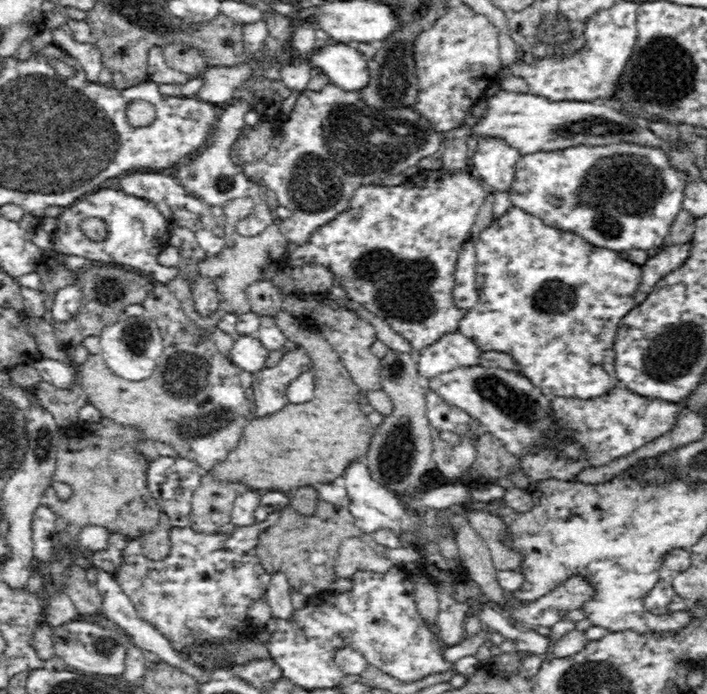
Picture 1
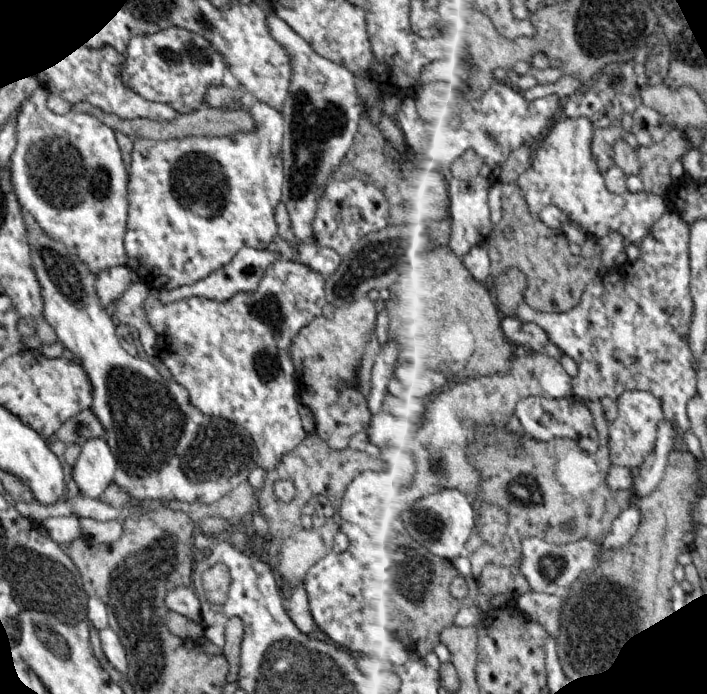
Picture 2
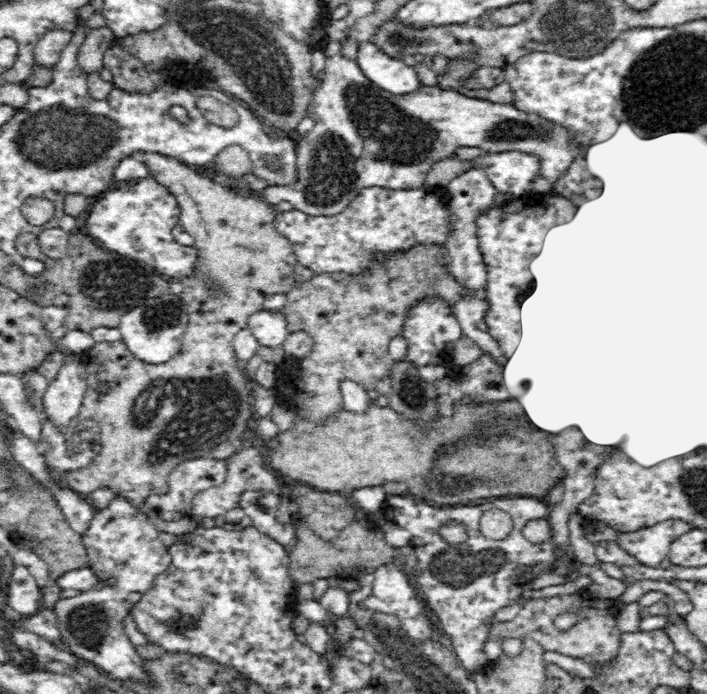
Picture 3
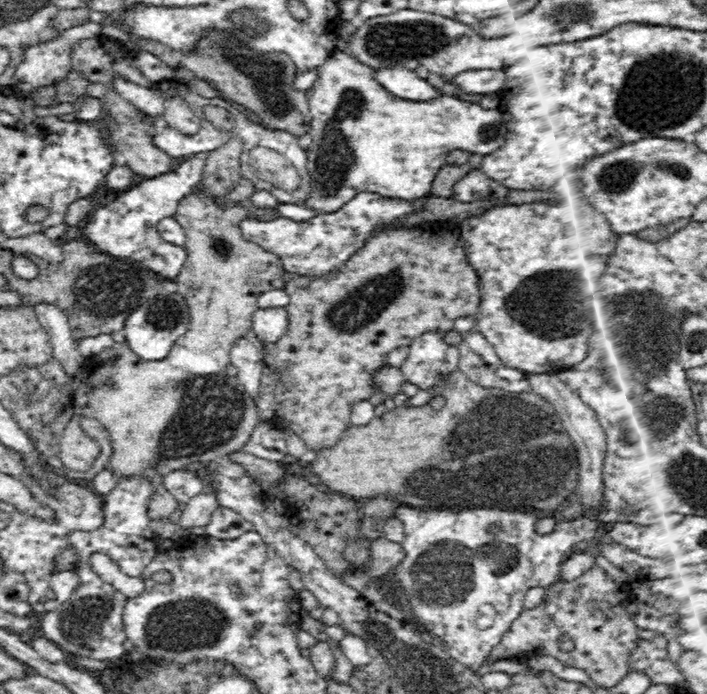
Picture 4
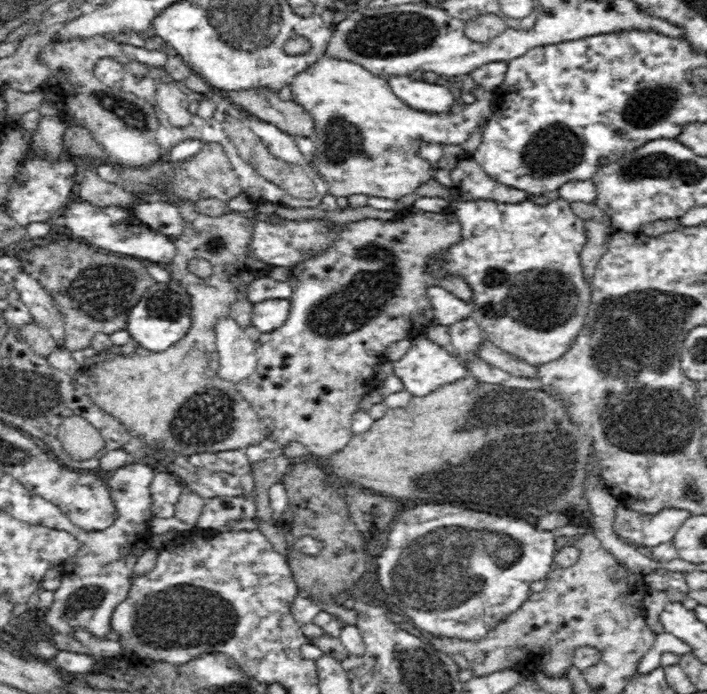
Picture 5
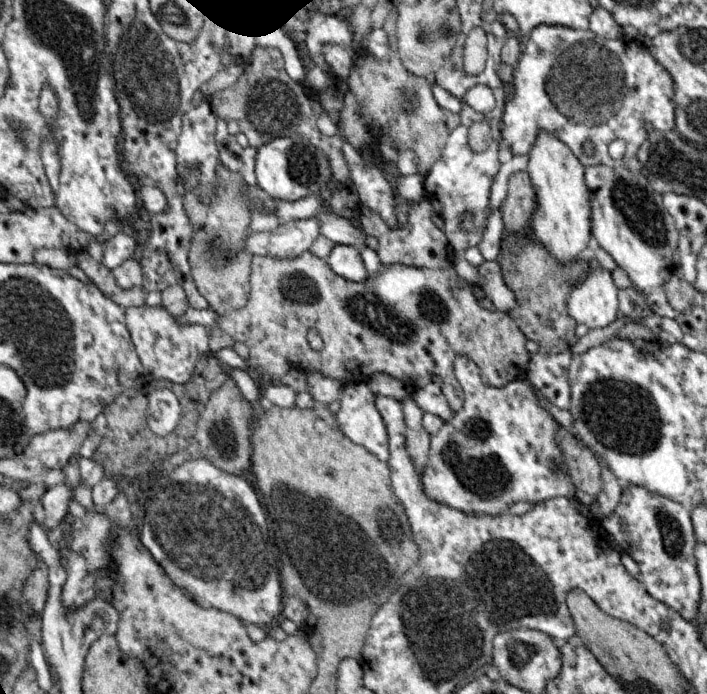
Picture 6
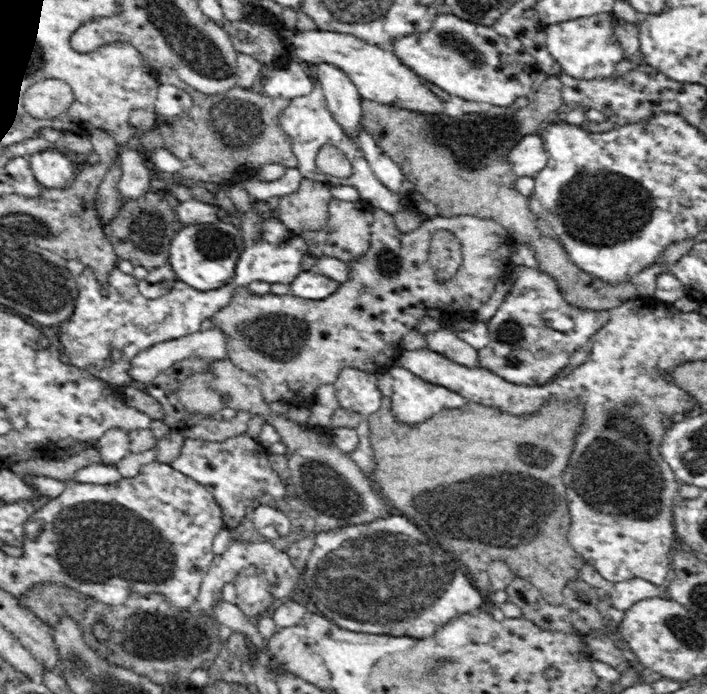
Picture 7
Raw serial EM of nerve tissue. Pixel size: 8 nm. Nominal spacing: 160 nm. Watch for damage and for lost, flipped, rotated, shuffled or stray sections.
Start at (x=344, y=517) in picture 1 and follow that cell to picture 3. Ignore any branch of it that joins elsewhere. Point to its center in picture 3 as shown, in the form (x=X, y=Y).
(x=360, y=548)

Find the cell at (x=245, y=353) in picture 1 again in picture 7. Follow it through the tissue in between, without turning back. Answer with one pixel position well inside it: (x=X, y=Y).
(x=311, y=286)

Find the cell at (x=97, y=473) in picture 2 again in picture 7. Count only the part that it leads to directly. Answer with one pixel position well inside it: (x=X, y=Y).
(x=528, y=158)

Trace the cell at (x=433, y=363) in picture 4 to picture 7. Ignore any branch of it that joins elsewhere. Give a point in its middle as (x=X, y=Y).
(x=413, y=402)

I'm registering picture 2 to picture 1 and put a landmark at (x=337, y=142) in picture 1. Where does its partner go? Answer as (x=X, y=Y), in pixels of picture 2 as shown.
(x=165, y=448)

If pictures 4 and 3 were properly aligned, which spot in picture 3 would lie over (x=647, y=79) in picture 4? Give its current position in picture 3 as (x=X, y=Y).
(x=648, y=83)

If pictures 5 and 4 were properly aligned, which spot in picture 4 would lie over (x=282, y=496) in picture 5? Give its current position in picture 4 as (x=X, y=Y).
(x=283, y=500)

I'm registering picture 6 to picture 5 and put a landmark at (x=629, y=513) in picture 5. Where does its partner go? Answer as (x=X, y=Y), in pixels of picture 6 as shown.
(x=348, y=669)

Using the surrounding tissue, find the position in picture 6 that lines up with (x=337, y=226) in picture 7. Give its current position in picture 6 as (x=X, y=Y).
(x=411, y=240)

